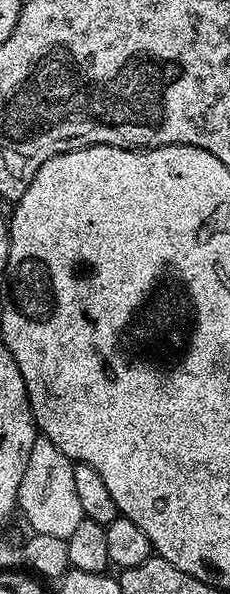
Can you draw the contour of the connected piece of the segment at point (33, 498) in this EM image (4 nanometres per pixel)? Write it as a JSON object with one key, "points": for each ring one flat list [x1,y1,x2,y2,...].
{"points":[[37,438,35,445,31,445,31,457,27,457,27,469,23,469,23,481,19,481,17,507,25,514,25,519,33,526,34,532,69,539,83,516,79,496,75,494,74,462,70,459,65,463,68,457,61,459,63,455,49,439]]}

